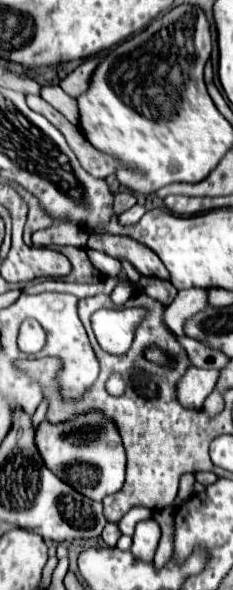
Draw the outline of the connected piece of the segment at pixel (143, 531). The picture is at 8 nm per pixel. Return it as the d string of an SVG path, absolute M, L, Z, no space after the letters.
M152 518L144 520L144 522L138 522L132 538L134 538L134 544L130 548L132 554L140 560L150 562L154 558L154 552L156 552L158 540L160 540L160 526Z

